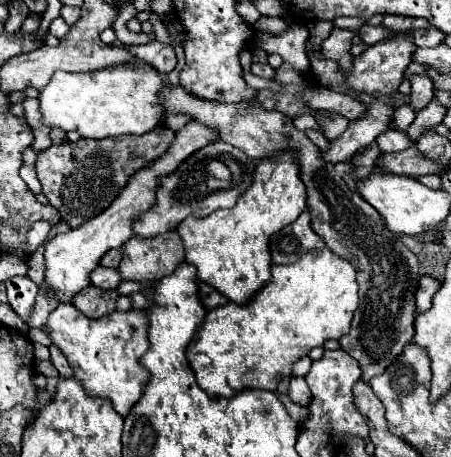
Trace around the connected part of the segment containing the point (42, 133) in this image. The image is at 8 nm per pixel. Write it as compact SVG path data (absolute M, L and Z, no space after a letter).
M36 125L34 127L34 145L32 145L32 149L38 153L38 151L44 151L44 149L48 149L50 145L52 145L52 141L50 141L50 129L48 127L40 127L40 125Z

